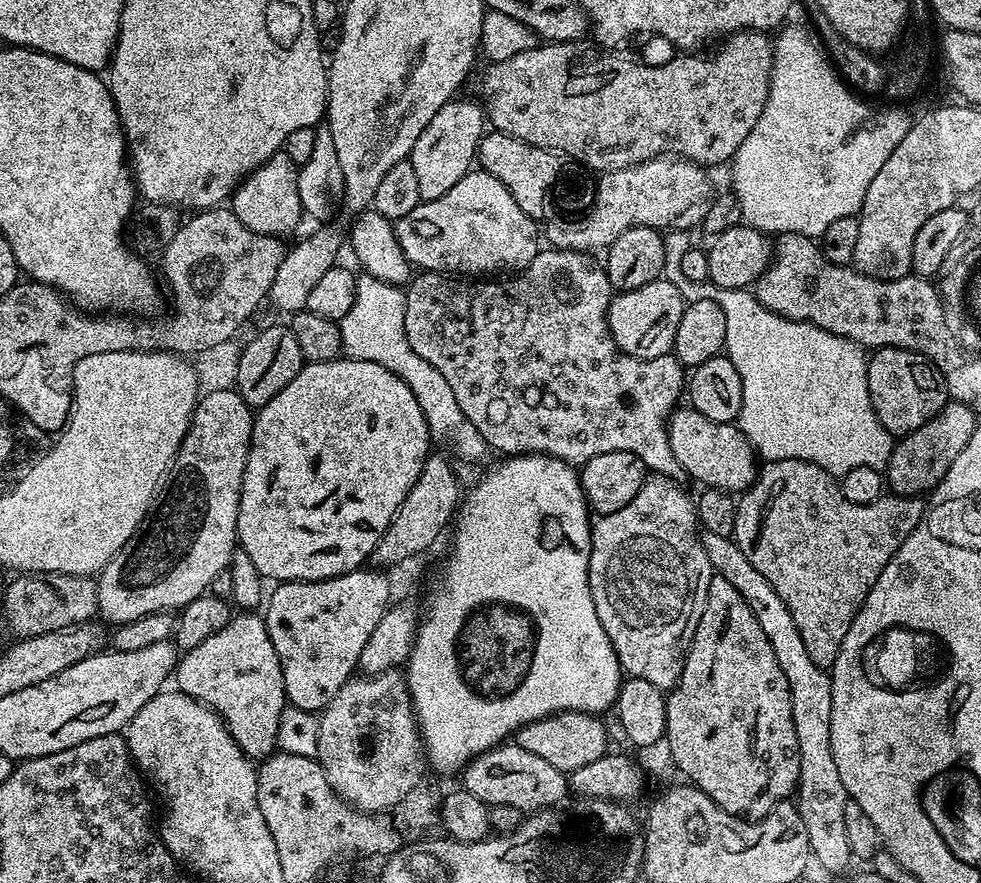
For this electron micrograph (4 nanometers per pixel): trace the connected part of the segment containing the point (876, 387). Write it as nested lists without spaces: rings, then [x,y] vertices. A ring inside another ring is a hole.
[[[878,348],[868,356],[870,402],[878,422],[893,437],[908,436],[934,418],[949,403],[944,377],[925,356],[905,348]]]

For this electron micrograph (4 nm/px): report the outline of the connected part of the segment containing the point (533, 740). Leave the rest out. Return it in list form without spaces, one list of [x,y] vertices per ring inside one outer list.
[[[555,712],[553,716],[530,722],[515,733],[514,743],[522,746],[522,750],[530,750],[530,754],[538,754],[538,758],[565,774],[602,758],[610,748],[603,719],[591,712]]]

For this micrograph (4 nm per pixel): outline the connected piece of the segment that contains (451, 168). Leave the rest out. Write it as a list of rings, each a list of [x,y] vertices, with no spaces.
[[[453,98],[430,118],[426,130],[418,134],[411,154],[414,171],[418,173],[418,194],[421,201],[442,198],[452,186],[474,168],[480,151],[480,139],[486,134],[486,117],[483,107],[475,99]]]

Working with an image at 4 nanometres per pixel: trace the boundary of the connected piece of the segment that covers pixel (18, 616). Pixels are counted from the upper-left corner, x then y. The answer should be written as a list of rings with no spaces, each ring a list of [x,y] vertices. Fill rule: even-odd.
[[[61,572],[16,574],[4,592],[4,620],[13,637],[27,638],[87,624],[98,612],[98,590],[92,576],[71,576]]]

